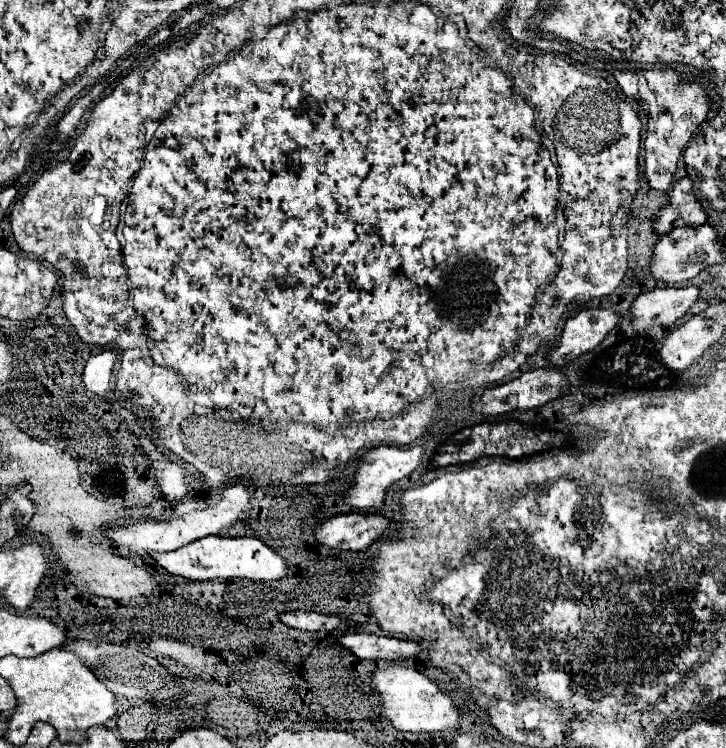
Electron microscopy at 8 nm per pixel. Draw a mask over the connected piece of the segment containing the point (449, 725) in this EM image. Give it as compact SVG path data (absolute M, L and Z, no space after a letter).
M386 666L376 668L370 674L370 684L382 696L385 717L402 732L442 732L458 730L462 712L456 708L450 696L442 694L424 674L406 666Z

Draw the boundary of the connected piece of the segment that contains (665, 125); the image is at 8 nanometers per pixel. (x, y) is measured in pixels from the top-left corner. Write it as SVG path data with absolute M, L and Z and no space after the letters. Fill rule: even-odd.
M646 70L646 72L630 72L626 74L626 82L622 80L622 92L630 98L642 102L642 108L648 116L648 132L644 140L644 174L654 190L668 192L674 180L676 162L680 160L692 132L706 120L710 110L710 100L704 88L698 82L682 80L674 70ZM646 74L646 76L644 76ZM646 84L646 86L644 86ZM646 88L646 92L644 92Z

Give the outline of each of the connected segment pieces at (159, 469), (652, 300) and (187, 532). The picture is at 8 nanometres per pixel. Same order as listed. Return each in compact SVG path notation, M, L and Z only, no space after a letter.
M152 444L144 448L144 452L148 454L150 466L152 466L152 474L160 486L160 492L164 494L166 500L180 500L188 494L186 490L186 476L184 476L184 468L180 464L174 464L170 460L166 460L166 456L162 456Z
M646 288L630 306L632 328L642 332L650 326L672 326L698 298L698 288Z
M230 484L228 488L224 488L222 492L222 498L204 508L204 510L198 510L198 512L190 512L190 514L184 514L180 518L172 518L172 520L164 520L164 522L158 522L158 520L142 520L138 524L130 524L130 526L122 526L122 528L112 528L108 530L108 540L118 544L118 546L134 546L134 548L152 548L152 550L176 550L180 548L182 544L190 544L202 536L208 536L208 534L220 534L220 536L246 536L244 532L240 534L238 532L238 522L242 520L242 516L246 512L250 512L252 508L252 496L248 492L246 486L240 486L240 484Z

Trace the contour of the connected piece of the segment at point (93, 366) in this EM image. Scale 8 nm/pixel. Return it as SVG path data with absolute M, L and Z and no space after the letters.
M104 350L96 356L92 356L82 372L82 382L86 390L90 390L96 396L104 396L110 390L110 376L116 362L116 352Z

